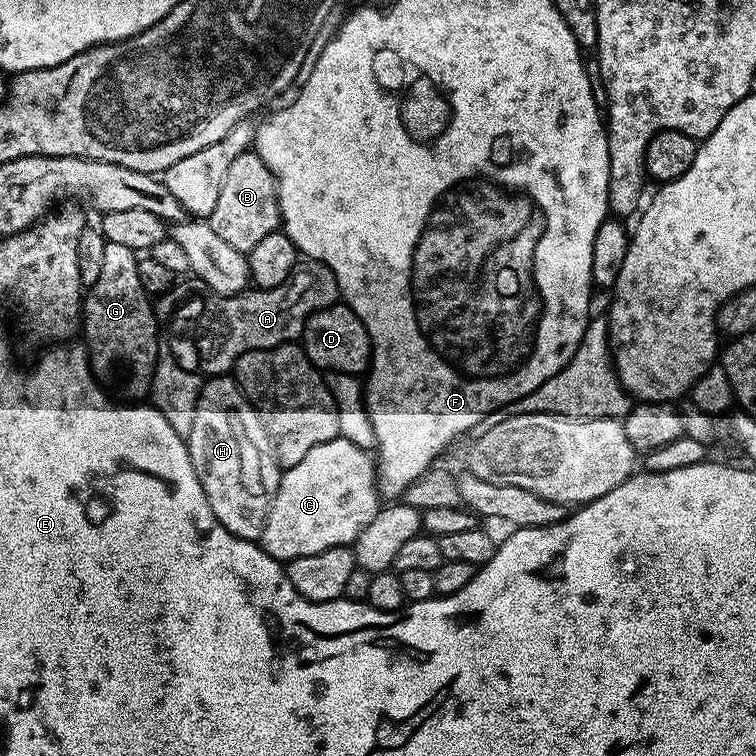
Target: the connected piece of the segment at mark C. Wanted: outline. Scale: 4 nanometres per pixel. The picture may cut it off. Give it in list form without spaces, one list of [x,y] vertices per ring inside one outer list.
[[[343,438],[322,442],[322,446],[314,446],[314,450],[309,450],[298,466],[283,469],[276,498],[268,508],[266,526],[258,543],[266,554],[281,562],[303,558],[305,554],[322,554],[322,550],[352,546],[381,507],[373,457],[365,449],[354,446],[354,442]]]

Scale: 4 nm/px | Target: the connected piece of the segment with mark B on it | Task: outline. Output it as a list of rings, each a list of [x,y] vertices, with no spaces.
[[[254,150],[238,154],[226,170],[226,182],[222,182],[222,191],[218,194],[218,206],[214,206],[214,214],[210,223],[219,236],[234,250],[249,253],[266,238],[266,234],[277,231],[281,227],[280,199],[276,193],[274,174],[262,162],[262,158]]]

